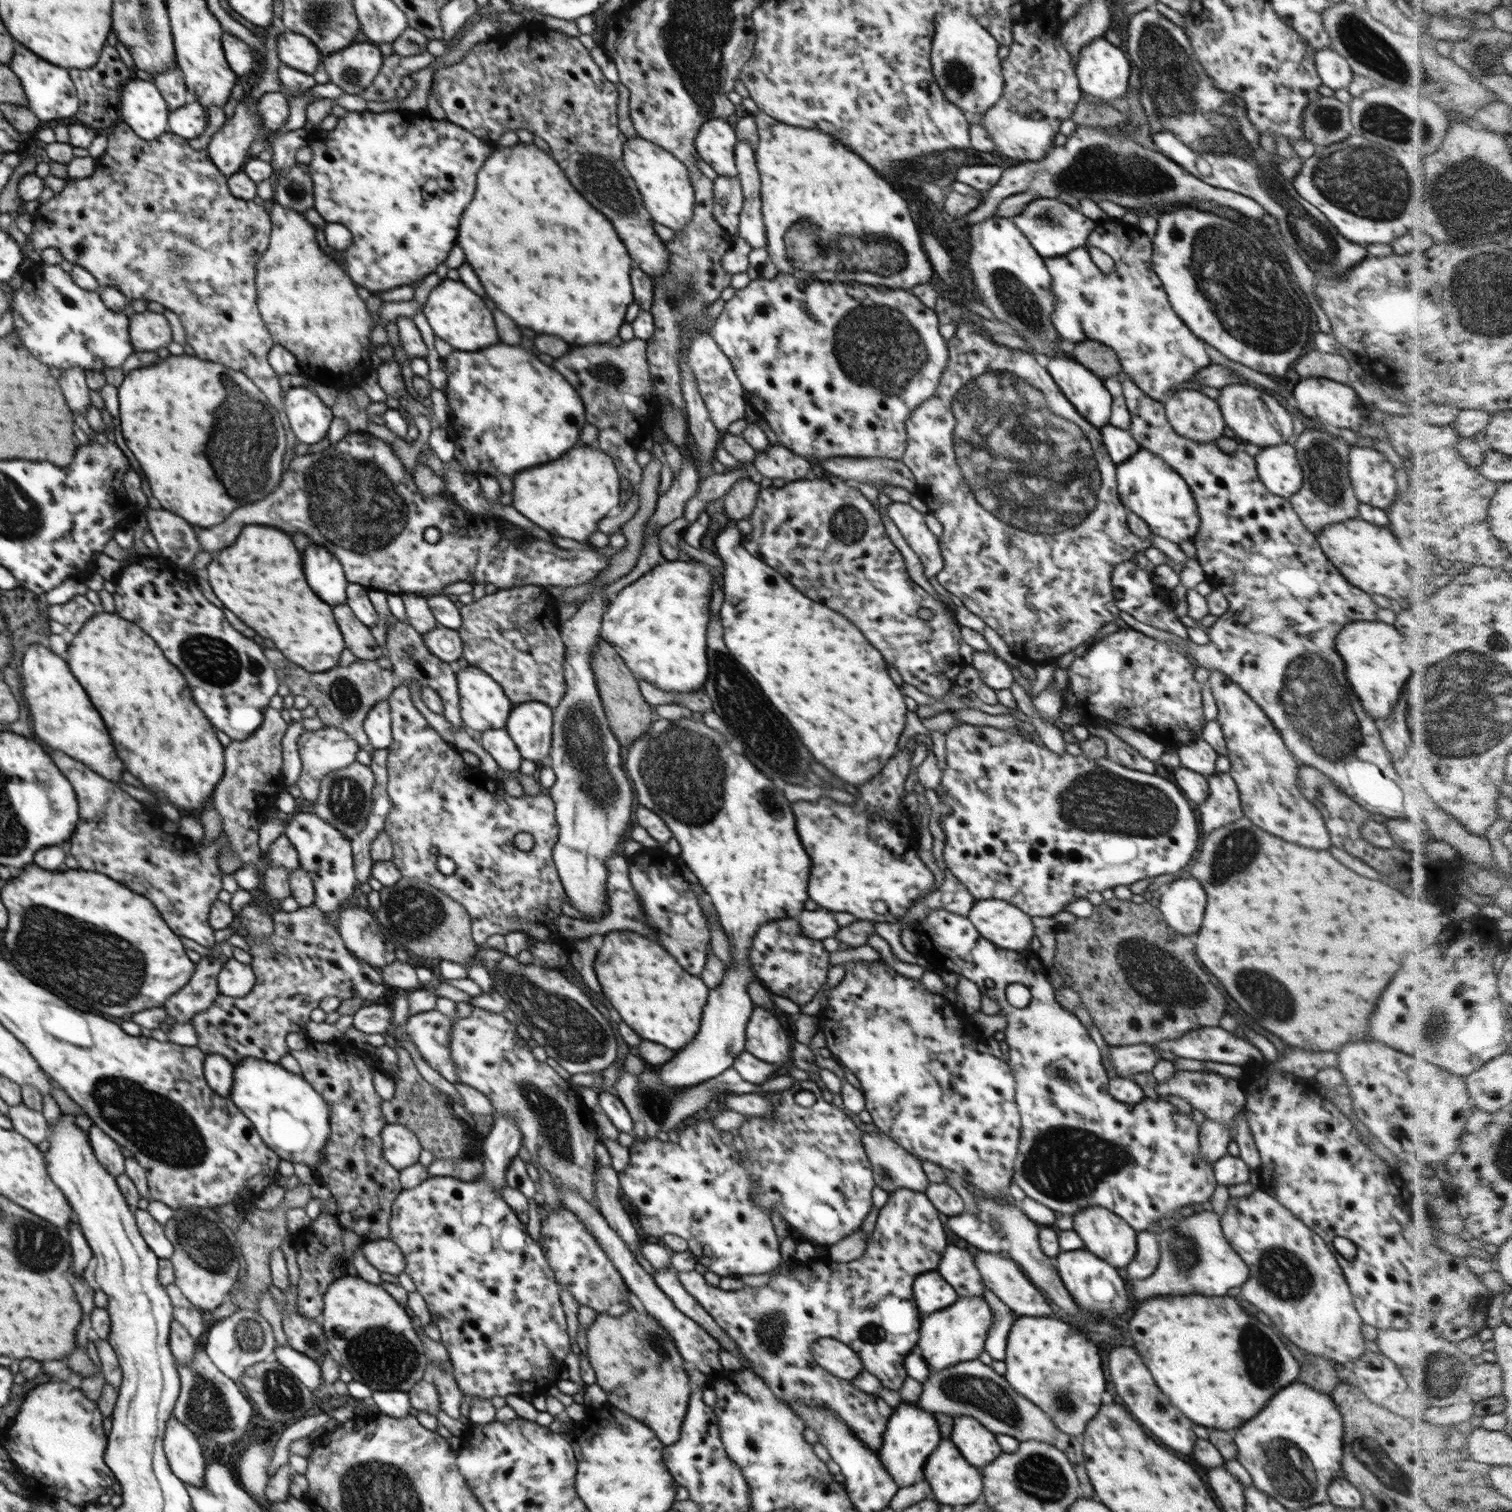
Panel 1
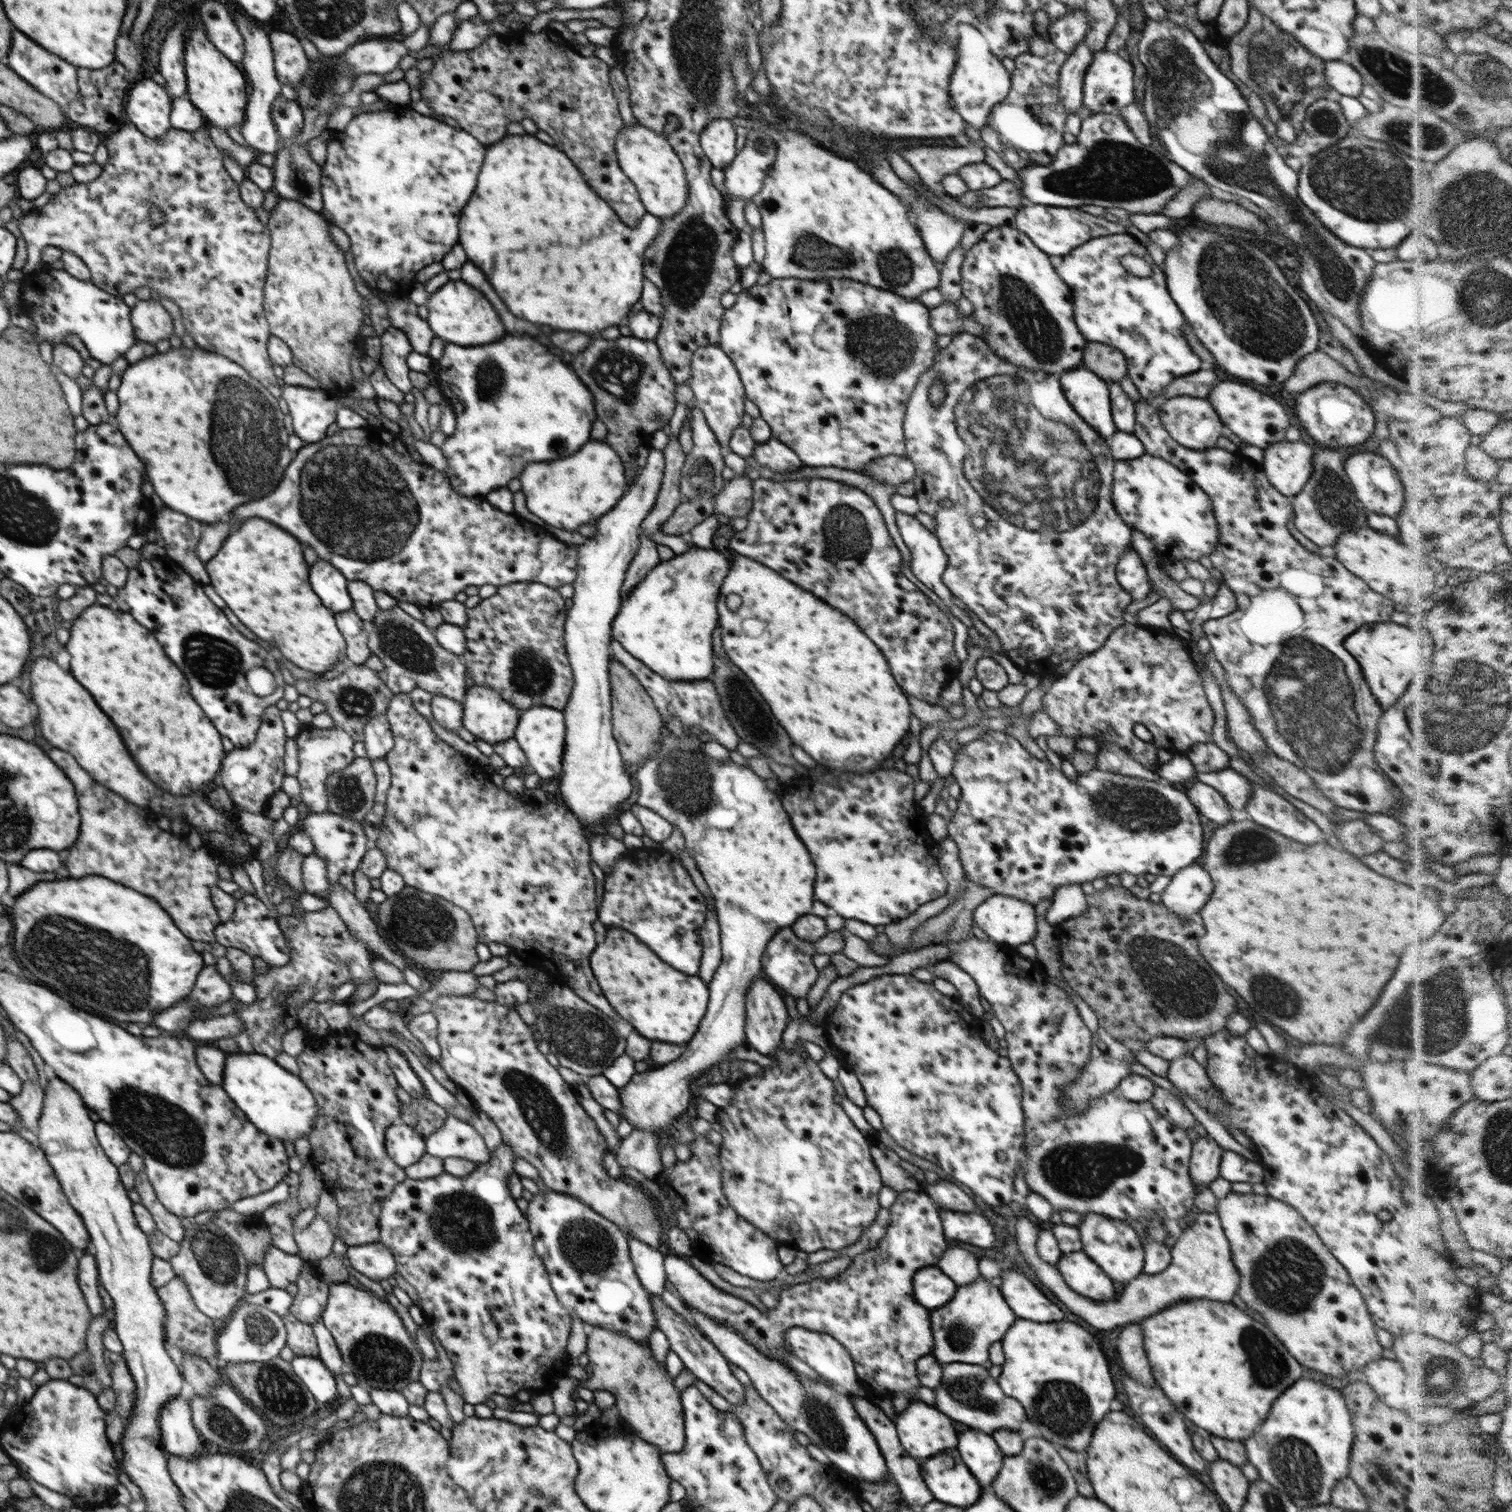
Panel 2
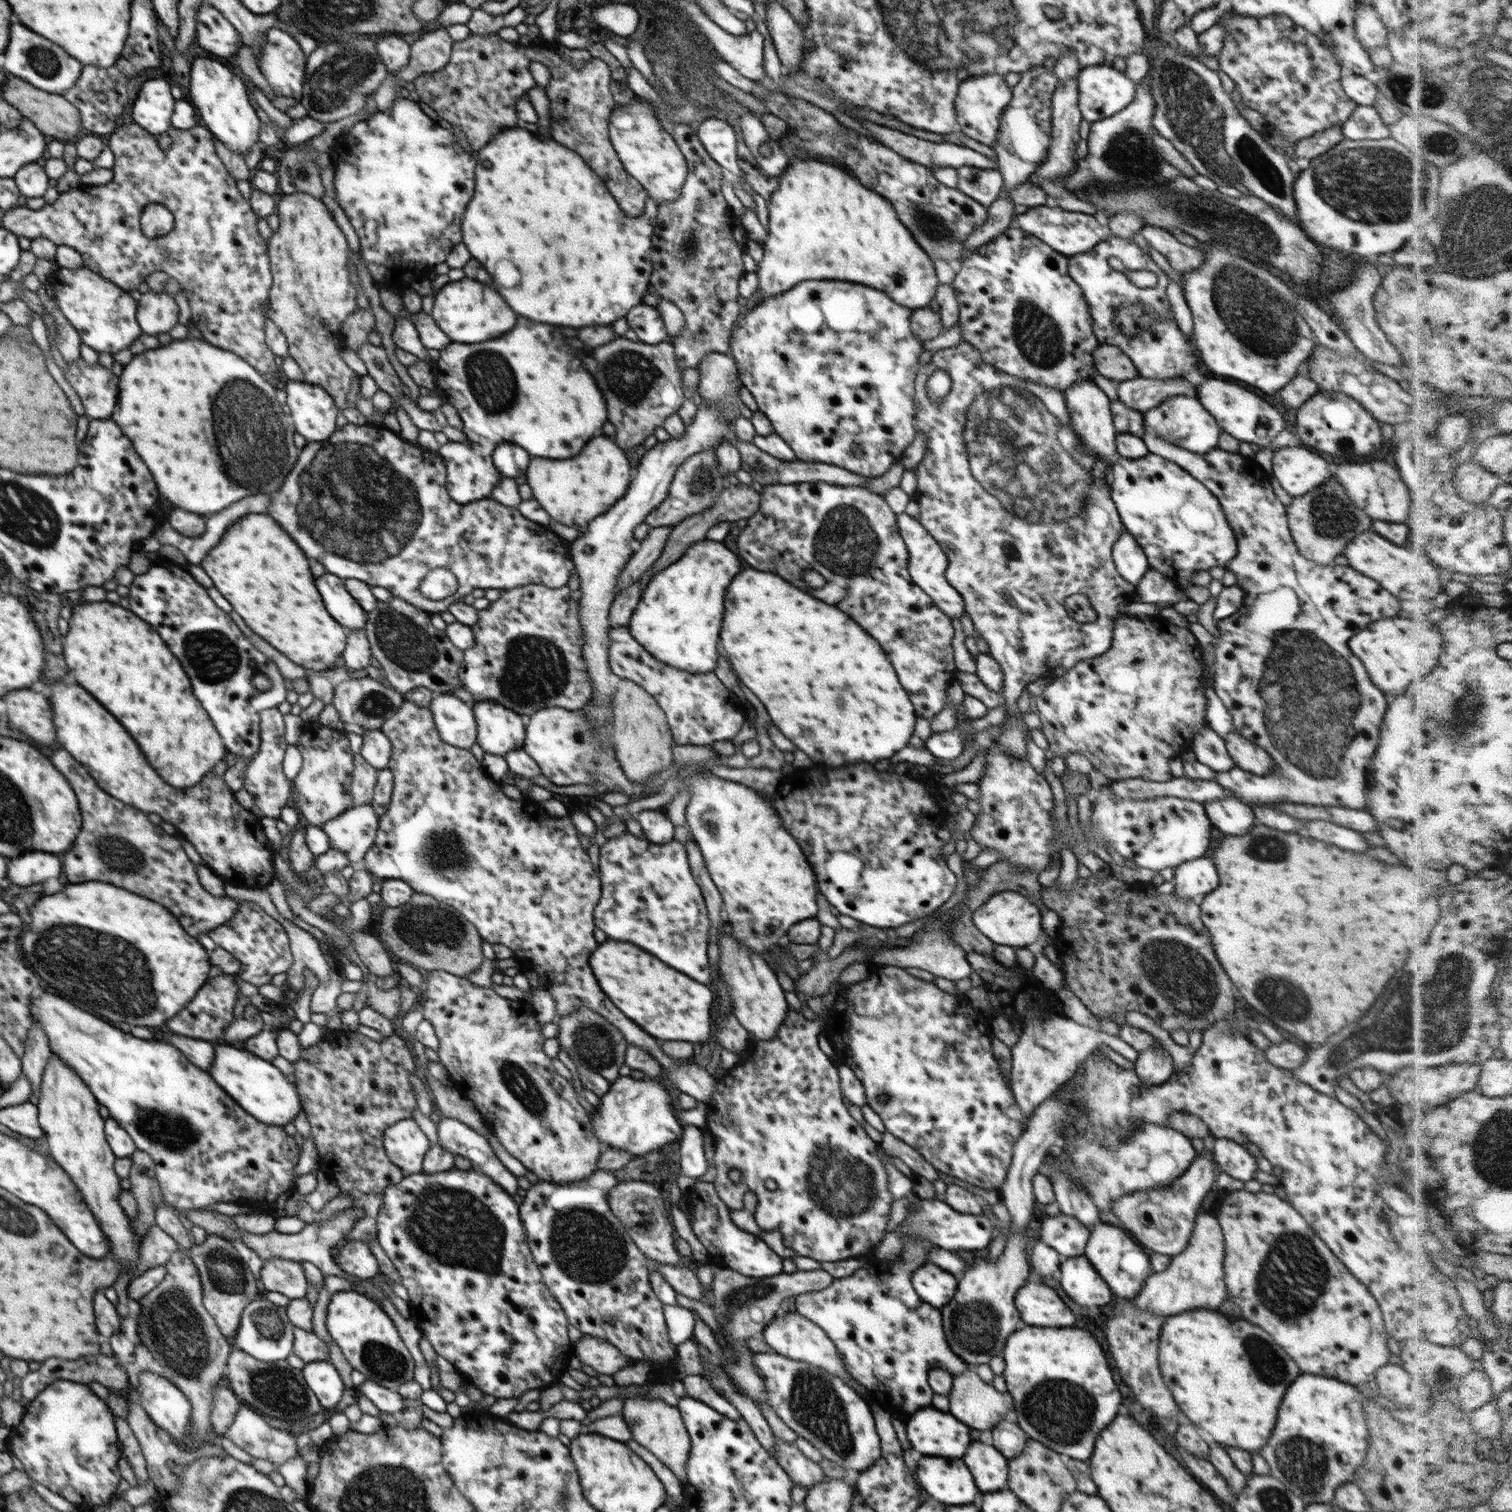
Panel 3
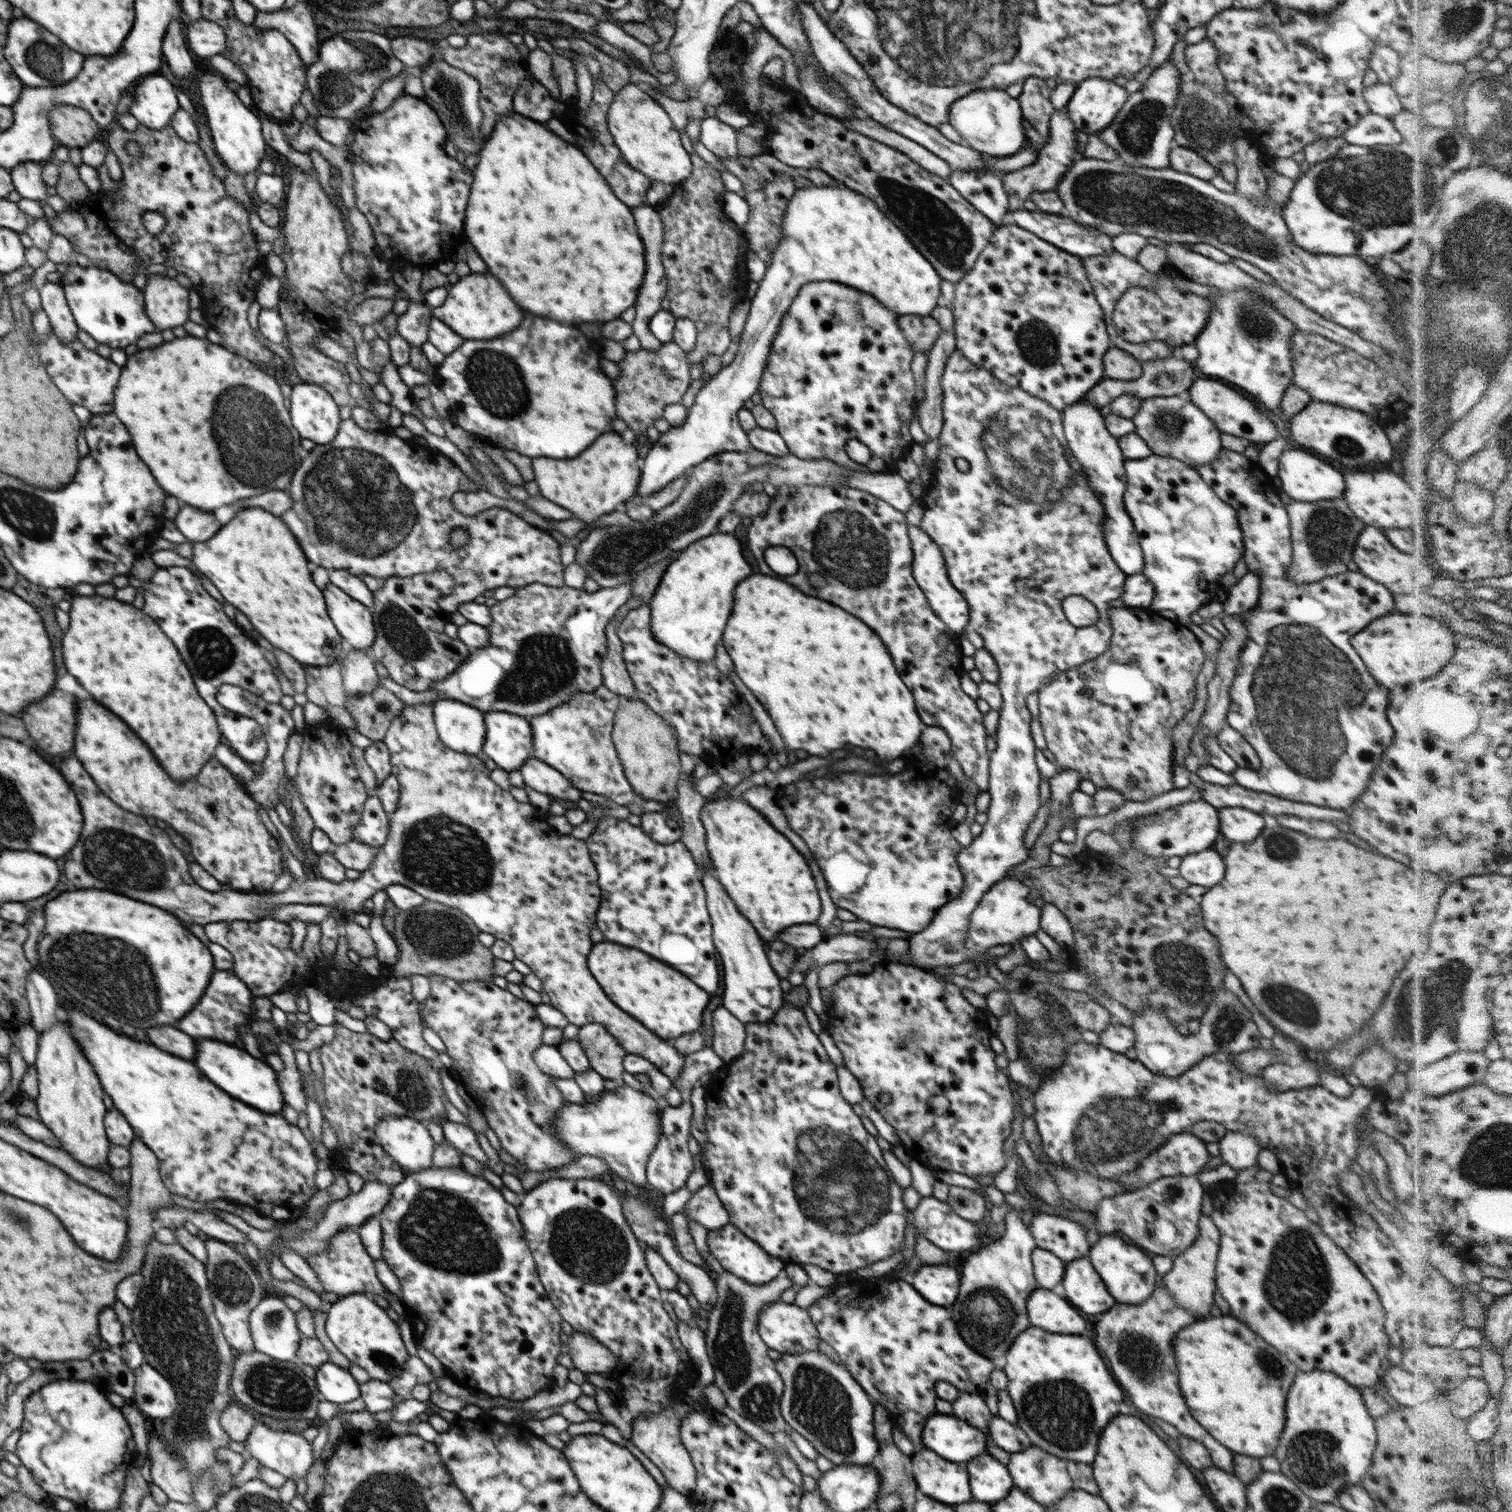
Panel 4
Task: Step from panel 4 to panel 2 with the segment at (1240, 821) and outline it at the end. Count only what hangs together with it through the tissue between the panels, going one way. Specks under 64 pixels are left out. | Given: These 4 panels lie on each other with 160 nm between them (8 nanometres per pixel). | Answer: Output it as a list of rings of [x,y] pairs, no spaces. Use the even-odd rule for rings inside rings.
[[[1195,779],[1186,794],[1199,813],[1206,816],[1208,820],[1212,820],[1219,826],[1232,821],[1232,812],[1226,806],[1223,796],[1211,786]]]

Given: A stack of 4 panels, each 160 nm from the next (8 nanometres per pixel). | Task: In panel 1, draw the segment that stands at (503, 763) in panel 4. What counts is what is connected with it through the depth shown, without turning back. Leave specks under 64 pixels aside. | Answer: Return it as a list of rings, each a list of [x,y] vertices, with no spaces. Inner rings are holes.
[[[468,666],[466,669],[456,669],[456,682],[458,682],[458,694],[461,719],[464,727],[471,733],[482,734],[491,729],[504,729],[512,711],[512,702],[506,697],[503,689],[496,680],[492,679],[478,667]]]

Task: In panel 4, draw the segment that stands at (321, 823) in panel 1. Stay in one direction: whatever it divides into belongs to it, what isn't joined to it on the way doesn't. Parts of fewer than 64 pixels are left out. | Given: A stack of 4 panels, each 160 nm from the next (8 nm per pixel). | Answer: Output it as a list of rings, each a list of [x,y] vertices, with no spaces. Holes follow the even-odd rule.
[[[368,797],[360,820],[353,826],[353,840],[380,847],[387,839],[390,814],[384,812],[380,798]]]

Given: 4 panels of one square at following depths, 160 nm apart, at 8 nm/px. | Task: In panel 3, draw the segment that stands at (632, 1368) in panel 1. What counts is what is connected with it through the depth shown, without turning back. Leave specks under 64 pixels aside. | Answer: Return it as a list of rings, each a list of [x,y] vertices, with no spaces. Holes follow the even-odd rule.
[[[584,1335],[574,1344],[574,1354],[583,1364],[608,1376],[613,1376],[615,1372],[628,1366],[631,1360],[612,1343],[590,1335]],[[640,1396],[624,1399],[623,1406],[623,1419],[628,1425],[630,1433],[632,1433],[632,1439],[636,1440],[638,1444],[642,1444],[660,1462],[668,1466],[678,1480],[686,1483],[686,1463],[691,1451],[691,1438],[685,1428],[679,1409],[668,1405],[661,1399],[645,1399]]]

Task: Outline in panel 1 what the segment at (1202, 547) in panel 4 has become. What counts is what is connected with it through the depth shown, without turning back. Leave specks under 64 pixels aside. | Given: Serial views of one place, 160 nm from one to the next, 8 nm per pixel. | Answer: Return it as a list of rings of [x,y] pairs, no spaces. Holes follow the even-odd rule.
[[[1140,449],[1128,460],[1116,465],[1120,502],[1146,522],[1151,534],[1180,544],[1192,540],[1200,526],[1199,510],[1188,483],[1153,452]]]

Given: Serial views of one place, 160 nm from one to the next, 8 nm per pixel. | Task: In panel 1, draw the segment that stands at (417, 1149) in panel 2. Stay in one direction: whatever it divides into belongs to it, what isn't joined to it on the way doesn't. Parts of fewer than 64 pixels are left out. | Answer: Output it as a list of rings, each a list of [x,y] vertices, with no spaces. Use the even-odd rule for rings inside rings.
[[[387,1123],[381,1137],[384,1159],[393,1168],[401,1171],[418,1163],[423,1148],[416,1134],[406,1125]]]

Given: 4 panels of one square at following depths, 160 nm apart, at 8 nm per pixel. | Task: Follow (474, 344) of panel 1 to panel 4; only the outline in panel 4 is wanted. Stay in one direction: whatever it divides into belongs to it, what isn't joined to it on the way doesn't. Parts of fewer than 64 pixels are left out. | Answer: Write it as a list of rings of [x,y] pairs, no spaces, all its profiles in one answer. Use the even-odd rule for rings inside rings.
[[[468,274],[460,278],[448,292],[446,302],[438,307],[433,307],[433,316],[448,324],[456,334],[466,340],[492,340],[500,338],[522,322],[524,312],[506,292],[506,288],[490,274]]]

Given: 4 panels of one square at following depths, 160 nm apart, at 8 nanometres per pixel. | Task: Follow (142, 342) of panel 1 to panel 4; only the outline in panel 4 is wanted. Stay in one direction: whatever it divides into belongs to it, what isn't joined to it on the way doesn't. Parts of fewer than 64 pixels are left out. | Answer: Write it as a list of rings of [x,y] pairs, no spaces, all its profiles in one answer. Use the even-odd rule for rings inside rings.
[[[156,273],[147,276],[142,293],[146,299],[147,314],[156,331],[183,326],[189,320],[189,291],[166,275]]]

